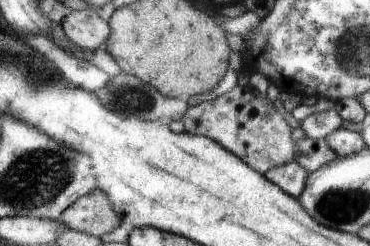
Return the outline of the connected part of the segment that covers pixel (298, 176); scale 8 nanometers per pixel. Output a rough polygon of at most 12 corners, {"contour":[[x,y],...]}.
{"contour":[[291,161],[265,175],[287,194],[299,198],[309,174]]}

